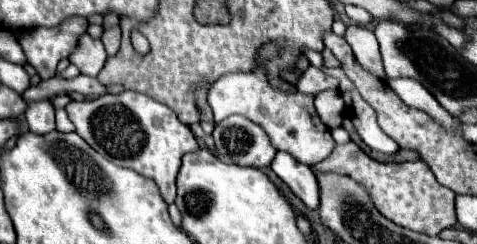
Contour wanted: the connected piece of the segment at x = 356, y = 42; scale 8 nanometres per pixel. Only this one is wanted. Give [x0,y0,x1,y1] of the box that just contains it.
[344,26,384,80]

